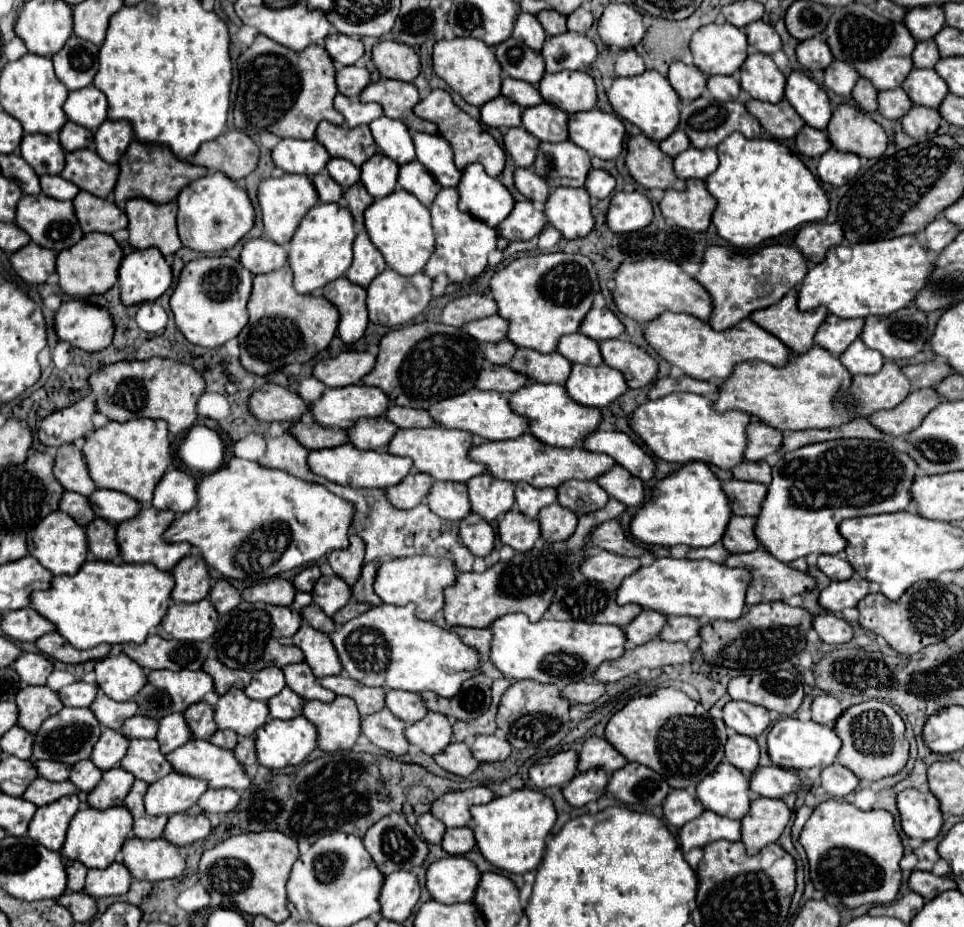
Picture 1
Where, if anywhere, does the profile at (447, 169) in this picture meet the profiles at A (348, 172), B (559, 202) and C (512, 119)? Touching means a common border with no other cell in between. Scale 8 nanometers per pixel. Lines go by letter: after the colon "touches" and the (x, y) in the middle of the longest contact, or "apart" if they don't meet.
A: apart
B: apart
C: apart

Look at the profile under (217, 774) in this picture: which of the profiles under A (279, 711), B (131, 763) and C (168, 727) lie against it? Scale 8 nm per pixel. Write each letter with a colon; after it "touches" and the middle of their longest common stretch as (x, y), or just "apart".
A: apart
B: touches (169, 763)
C: touches (178, 747)

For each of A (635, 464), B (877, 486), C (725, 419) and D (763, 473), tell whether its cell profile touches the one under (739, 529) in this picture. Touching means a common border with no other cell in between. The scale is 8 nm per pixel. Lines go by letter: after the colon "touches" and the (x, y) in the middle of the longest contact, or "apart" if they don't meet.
A: apart
B: touches (754, 532)
C: apart
D: apart

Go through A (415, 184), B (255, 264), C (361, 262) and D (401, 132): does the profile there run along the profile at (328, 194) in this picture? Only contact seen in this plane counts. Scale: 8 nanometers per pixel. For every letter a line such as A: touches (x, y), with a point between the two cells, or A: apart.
A: apart
B: apart
C: apart
D: apart

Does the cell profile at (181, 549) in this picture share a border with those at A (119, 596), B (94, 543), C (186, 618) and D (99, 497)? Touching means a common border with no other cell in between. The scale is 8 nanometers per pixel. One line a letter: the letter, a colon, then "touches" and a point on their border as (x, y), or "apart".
A: touches (145, 562)
B: touches (117, 542)
C: apart
D: touches (131, 518)

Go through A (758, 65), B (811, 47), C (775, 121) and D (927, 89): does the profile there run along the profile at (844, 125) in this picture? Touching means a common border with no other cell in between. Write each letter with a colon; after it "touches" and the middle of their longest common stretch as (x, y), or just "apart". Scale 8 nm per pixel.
A: apart
B: apart
C: apart
D: apart

